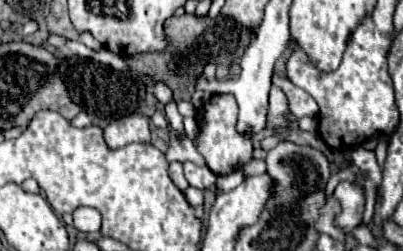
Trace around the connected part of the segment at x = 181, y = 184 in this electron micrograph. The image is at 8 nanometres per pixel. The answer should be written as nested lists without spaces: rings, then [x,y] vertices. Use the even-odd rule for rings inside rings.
[[[172,162],[172,164],[170,164],[170,170],[168,170],[168,174],[170,174],[172,182],[174,182],[174,184],[176,184],[180,190],[184,190],[184,188],[188,186],[188,182],[186,182],[186,178],[184,178],[182,164],[180,164],[180,162]]]

